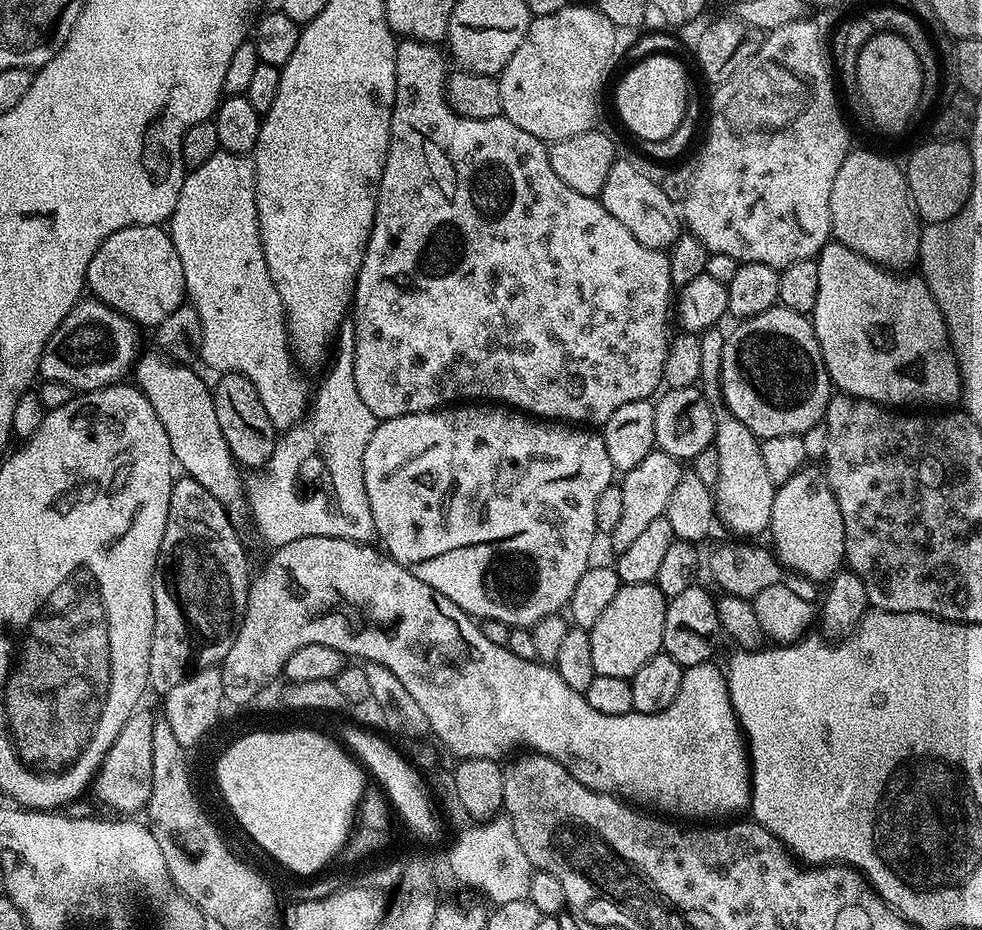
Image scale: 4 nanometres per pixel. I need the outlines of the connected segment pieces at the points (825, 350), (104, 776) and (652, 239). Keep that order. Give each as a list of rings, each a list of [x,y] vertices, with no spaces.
[[[829,242],[824,245],[823,250],[818,253],[816,260],[818,266],[818,302],[810,313],[812,328],[818,338],[818,346],[822,350],[822,358],[826,362],[828,376],[832,379],[833,385],[841,393],[849,396],[859,396],[861,399],[874,400],[885,406],[908,406],[904,404],[948,404],[952,399],[957,399],[961,393],[960,370],[956,367],[956,354],[948,339],[948,327],[944,321],[944,315],[940,313],[938,302],[933,298],[932,292],[923,279],[898,280],[897,275],[889,274],[879,265],[865,259],[864,256],[851,252],[844,244]]]
[[[147,706],[136,708],[126,718],[126,726],[118,730],[118,738],[114,738],[114,746],[110,750],[94,781],[94,792],[101,796],[112,808],[118,808],[119,813],[126,810],[143,809],[150,798],[152,789],[152,759],[154,758],[154,726],[158,719],[157,713],[151,712]]]
[[[624,158],[617,159],[610,174],[606,178],[606,186],[600,191],[598,197],[604,209],[626,230],[646,247],[655,250],[668,250],[680,239],[682,235],[682,216],[677,205],[666,194],[662,194],[659,183],[651,180],[644,172],[639,172],[632,164],[627,164]]]

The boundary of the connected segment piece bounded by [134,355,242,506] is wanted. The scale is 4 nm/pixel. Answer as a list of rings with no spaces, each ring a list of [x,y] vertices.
[[[141,355],[134,365],[135,383],[143,392],[150,406],[154,406],[154,414],[158,414],[158,422],[162,422],[162,430],[166,430],[166,438],[170,438],[170,450],[172,459],[177,465],[184,467],[183,471],[192,479],[198,481],[214,498],[218,498],[221,504],[233,506],[241,503],[242,500],[242,480],[238,476],[238,464],[232,459],[232,452],[228,449],[226,438],[218,426],[218,418],[214,414],[214,402],[209,385],[204,385],[200,381],[200,376],[196,372],[191,372],[191,367],[177,365],[167,362],[163,357]]]

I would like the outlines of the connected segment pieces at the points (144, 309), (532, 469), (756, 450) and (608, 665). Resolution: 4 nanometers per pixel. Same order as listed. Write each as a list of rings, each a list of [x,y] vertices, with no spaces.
[[[154,224],[130,226],[110,234],[90,258],[86,288],[95,299],[118,310],[137,326],[162,323],[186,300],[182,258],[178,258],[171,235]]]
[[[444,406],[439,410],[430,412],[415,412],[414,414],[406,414],[398,418],[390,418],[389,420],[379,421],[374,430],[374,434],[370,438],[370,446],[366,446],[366,454],[364,455],[364,481],[366,482],[366,498],[370,498],[370,514],[374,514],[374,526],[376,527],[375,535],[380,536],[383,551],[394,561],[398,562],[398,566],[402,566],[422,582],[426,582],[426,586],[430,586],[438,594],[446,594],[446,598],[450,598],[450,602],[454,602],[454,606],[458,606],[462,611],[468,613],[469,616],[477,621],[488,619],[497,619],[511,628],[531,629],[532,625],[546,616],[557,615],[561,610],[567,609],[570,594],[574,592],[574,586],[578,584],[578,578],[590,567],[588,560],[592,556],[592,543],[598,539],[596,523],[594,522],[594,505],[598,502],[598,494],[602,494],[602,490],[613,487],[614,469],[610,462],[610,456],[606,454],[606,446],[604,445],[603,435],[599,431],[589,430],[584,426],[569,426],[564,422],[545,422],[540,418],[533,418],[528,414],[521,414],[516,410],[509,410],[504,406]]]
[[[721,327],[708,328],[701,333],[700,345],[702,346],[701,369],[699,370],[699,387],[706,398],[706,402],[712,410],[712,417],[715,420],[715,438],[713,440],[713,450],[718,455],[718,476],[712,482],[713,489],[713,511],[717,521],[720,521],[734,533],[733,535],[742,538],[756,538],[761,533],[763,535],[769,524],[770,512],[773,510],[773,494],[776,486],[770,482],[769,474],[762,463],[762,454],[759,439],[750,431],[740,419],[730,411],[729,406],[724,401],[721,388],[721,360],[722,350],[727,340],[725,331]]]
[[[655,583],[621,584],[618,594],[610,598],[610,604],[602,610],[602,618],[594,622],[588,634],[596,674],[626,680],[642,670],[663,649],[662,626],[666,626],[667,609],[668,600]]]

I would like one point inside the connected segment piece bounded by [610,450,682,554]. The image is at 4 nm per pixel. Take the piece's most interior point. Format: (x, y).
(646, 490)

